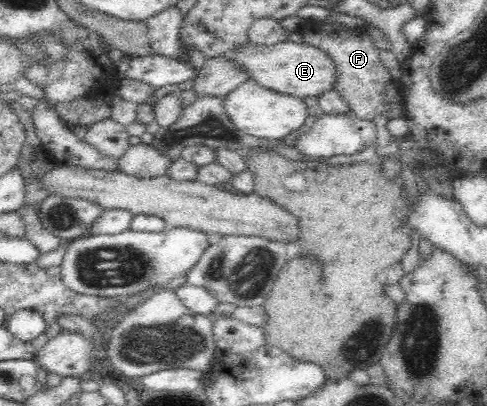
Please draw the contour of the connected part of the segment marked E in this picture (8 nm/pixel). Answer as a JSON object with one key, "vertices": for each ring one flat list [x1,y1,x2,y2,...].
{"vertices":[[286,41,270,46,247,43,240,48,234,48,232,53,230,57,242,63,244,69,250,71,250,78,256,79,263,87,303,99,308,96,319,97,328,90,334,90,338,78,342,75,328,51,308,43]]}

